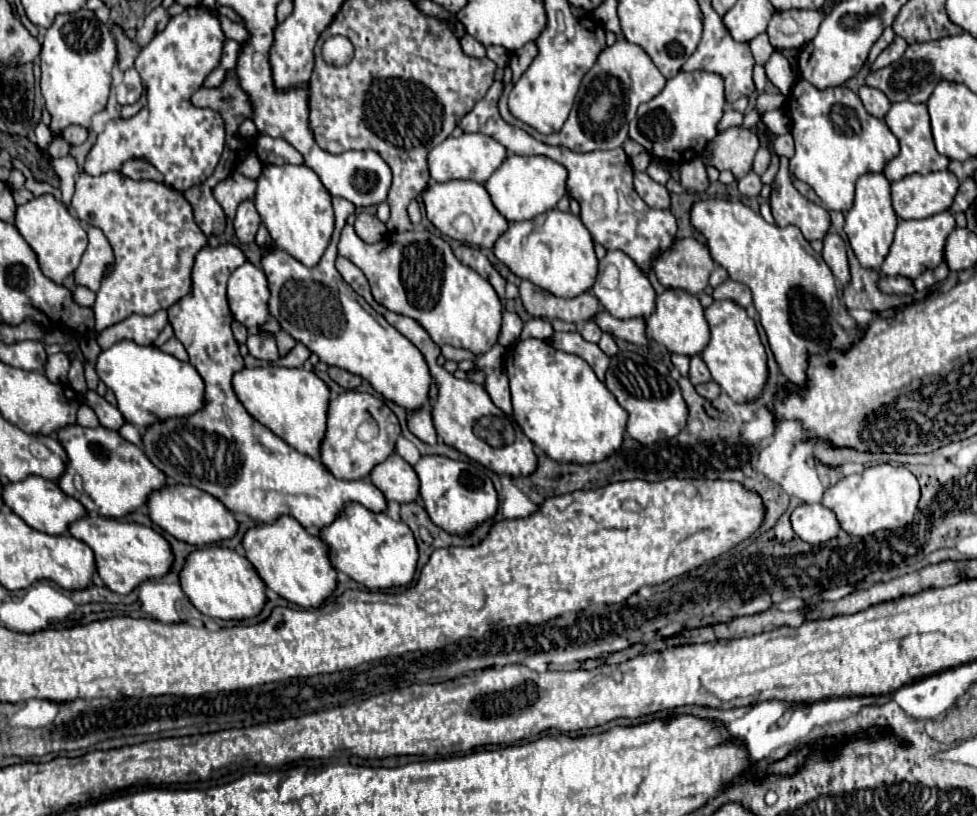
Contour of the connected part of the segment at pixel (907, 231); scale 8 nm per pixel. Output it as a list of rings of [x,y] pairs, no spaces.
[[[950,211],[932,215],[920,221],[900,221],[894,235],[894,243],[880,271],[884,275],[904,275],[904,277],[916,279],[922,271],[928,271],[930,267],[938,267],[940,263],[944,263],[944,245],[954,227],[956,227],[956,221]]]

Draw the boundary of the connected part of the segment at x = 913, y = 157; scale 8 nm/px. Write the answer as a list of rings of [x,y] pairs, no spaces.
[[[910,101],[894,103],[886,115],[886,125],[900,141],[900,153],[884,169],[884,175],[888,177],[888,181],[898,181],[912,173],[926,175],[932,171],[944,171],[948,167],[950,159],[940,155],[934,147],[934,139],[932,139],[932,131],[930,131],[930,117],[928,117],[924,103],[910,103]]]

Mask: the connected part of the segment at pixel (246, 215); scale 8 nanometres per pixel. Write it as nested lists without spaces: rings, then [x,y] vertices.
[[[248,199],[248,201],[242,201],[238,205],[238,213],[234,217],[234,229],[236,229],[236,235],[242,243],[252,243],[254,241],[254,235],[260,226],[260,215],[254,207],[254,201]]]

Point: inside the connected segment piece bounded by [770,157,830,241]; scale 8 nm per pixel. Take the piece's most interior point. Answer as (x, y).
(789, 207)

